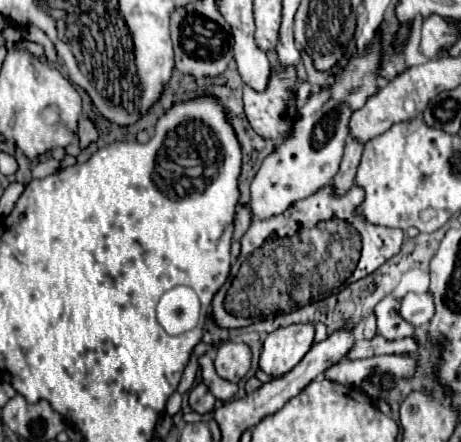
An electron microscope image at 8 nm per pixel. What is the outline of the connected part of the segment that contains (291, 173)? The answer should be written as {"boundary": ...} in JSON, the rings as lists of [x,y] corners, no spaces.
{"boundary":[[[378,38],[368,46],[364,56],[354,56],[350,64],[342,70],[336,84],[330,90],[326,100],[308,100],[298,110],[298,120],[292,124],[290,134],[266,156],[258,174],[250,184],[250,202],[248,208],[252,218],[270,218],[282,214],[290,204],[302,200],[322,186],[326,186],[338,172],[344,142],[348,138],[348,120],[350,114],[366,102],[366,96],[372,96],[376,86],[376,74],[380,64],[380,46]]]}

